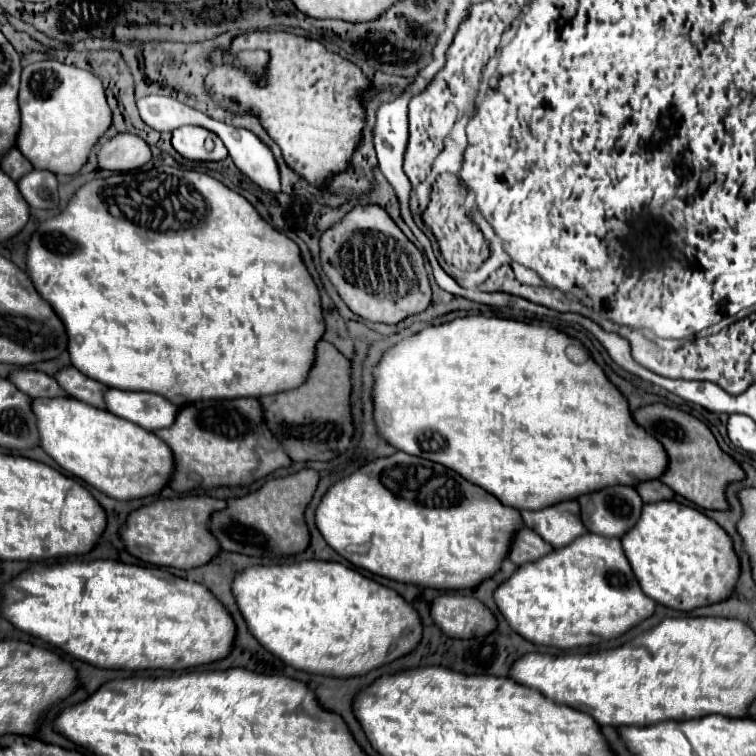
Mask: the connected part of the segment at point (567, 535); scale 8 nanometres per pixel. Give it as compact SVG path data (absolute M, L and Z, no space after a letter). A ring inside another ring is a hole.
M561 501L539 511L521 511L521 515L525 525L553 547L569 545L575 537L587 533L577 501Z

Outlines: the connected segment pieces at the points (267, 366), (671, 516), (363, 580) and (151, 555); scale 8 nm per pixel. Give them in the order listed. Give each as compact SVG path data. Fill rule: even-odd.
M161 165L149 171L137 169L131 173L115 173L107 179L85 183L73 195L63 213L47 219L33 233L27 251L27 267L35 289L53 305L55 313L65 323L71 363L81 373L113 389L149 391L163 395L177 407L207 399L265 397L301 387L315 363L315 345L325 333L319 289L301 259L297 243L291 241L285 233L273 229L245 197L231 191L221 181L205 173L179 167Z
M677 501L643 505L641 519L621 537L621 543L643 593L677 611L689 613L725 601L741 575L739 557L727 531L705 513Z
M299 561L291 565L255 565L235 575L233 593L257 641L283 663L319 675L357 677L411 653L423 639L423 623L395 589L385 587L353 567L333 561Z
M187 495L183 499L159 499L139 511L133 511L121 531L127 551L141 561L159 565L159 567L175 567L175 569L195 569L207 565L219 551L219 543L211 537L209 519L215 511L225 509L225 501L205 497L205 495Z

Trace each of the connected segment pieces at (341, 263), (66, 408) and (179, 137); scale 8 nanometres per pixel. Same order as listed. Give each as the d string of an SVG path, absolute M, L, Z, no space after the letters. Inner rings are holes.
M357 205L339 223L323 233L321 265L331 283L337 287L341 299L349 305L349 309L367 321L395 325L409 315L423 313L431 303L431 285L425 271L423 253L403 235L403 231L379 205Z
M33 399L41 447L71 475L119 499L141 499L169 485L175 471L173 451L155 433L77 399Z
M193 125L173 131L173 147L189 161L221 161L227 157L227 149L215 133ZM207 141L213 141L213 149L207 147Z

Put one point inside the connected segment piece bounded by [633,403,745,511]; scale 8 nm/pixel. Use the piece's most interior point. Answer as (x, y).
(699, 470)

